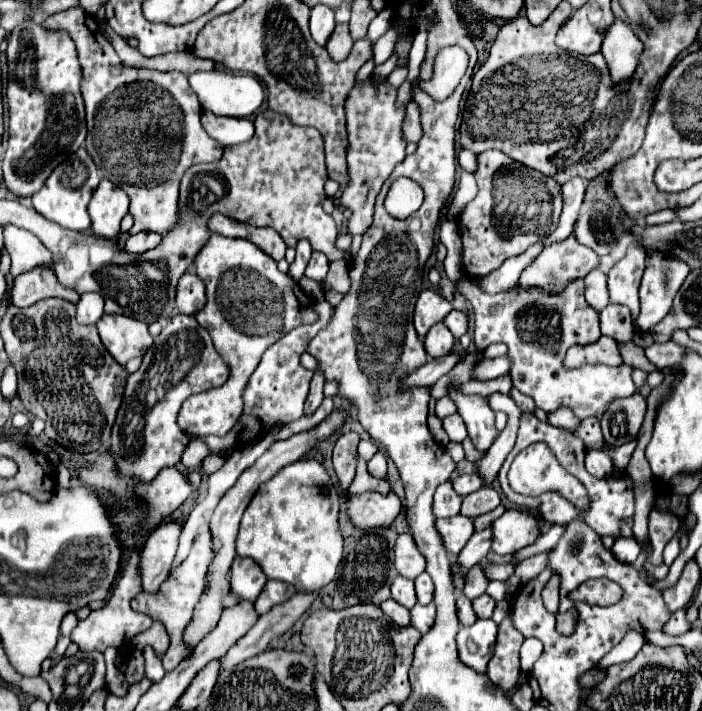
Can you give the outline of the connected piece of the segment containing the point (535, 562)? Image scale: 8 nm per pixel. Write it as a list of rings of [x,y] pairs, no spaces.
[[[538,553],[534,557],[528,557],[524,561],[520,561],[516,565],[514,575],[520,575],[524,583],[528,583],[528,579],[534,579],[536,575],[540,575],[540,571],[546,567],[546,553]]]

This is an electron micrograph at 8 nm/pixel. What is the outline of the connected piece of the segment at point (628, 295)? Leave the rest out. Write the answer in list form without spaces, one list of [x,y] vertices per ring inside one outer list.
[[[632,243],[628,247],[626,257],[618,261],[608,273],[610,303],[626,305],[632,311],[632,317],[638,317],[640,311],[638,287],[644,273],[644,261],[646,261],[646,251],[638,243]]]

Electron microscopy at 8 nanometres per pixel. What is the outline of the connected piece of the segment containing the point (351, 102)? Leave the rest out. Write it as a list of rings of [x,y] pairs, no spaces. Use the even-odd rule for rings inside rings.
[[[370,79],[368,83],[364,83],[362,87],[360,85],[354,85],[354,89],[350,91],[348,95],[348,101],[346,101],[346,127],[348,127],[348,151],[346,151],[346,163],[348,163],[348,185],[340,197],[340,205],[346,205],[354,211],[354,215],[350,217],[350,223],[348,223],[348,231],[352,235],[358,235],[358,233],[366,233],[366,229],[370,227],[372,223],[372,213],[374,213],[374,201],[376,201],[376,195],[378,191],[382,189],[382,183],[390,177],[392,173],[392,167],[396,167],[404,157],[404,149],[406,149],[406,141],[402,139],[402,119],[404,119],[404,109],[398,109],[396,107],[396,89],[388,85],[388,81],[374,81]]]

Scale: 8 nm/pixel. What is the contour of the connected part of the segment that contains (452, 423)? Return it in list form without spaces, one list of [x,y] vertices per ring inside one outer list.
[[[454,413],[454,415],[446,417],[446,419],[442,419],[442,423],[444,423],[444,431],[448,433],[450,441],[460,443],[460,435],[466,435],[466,425],[464,425],[464,421],[460,419],[460,415]]]

